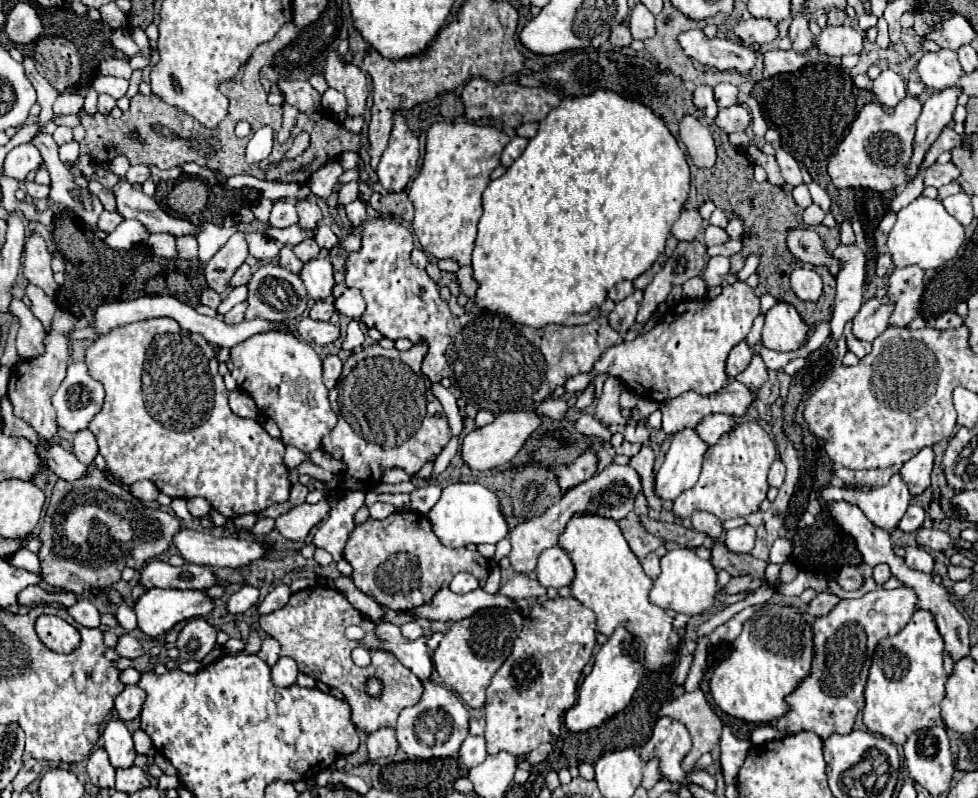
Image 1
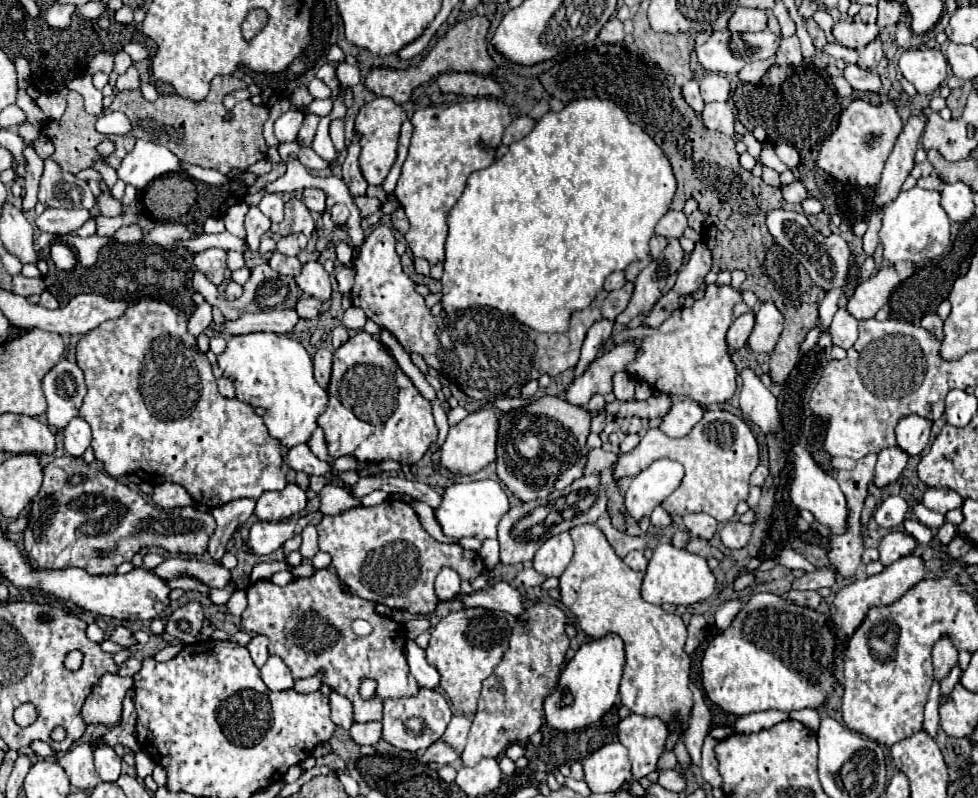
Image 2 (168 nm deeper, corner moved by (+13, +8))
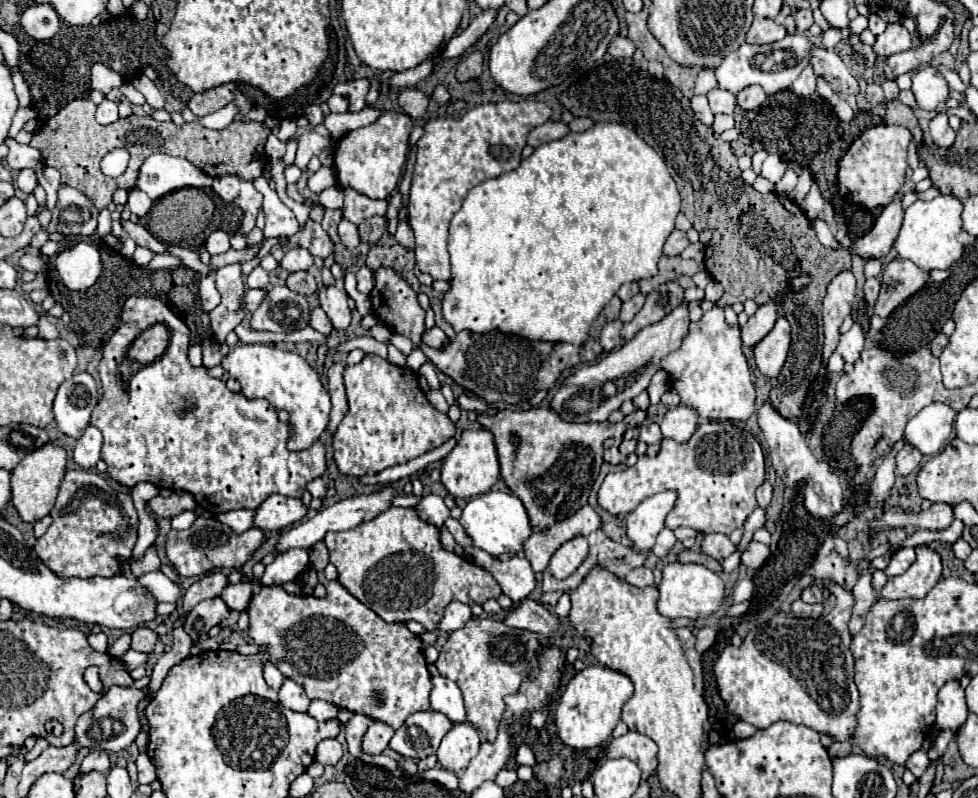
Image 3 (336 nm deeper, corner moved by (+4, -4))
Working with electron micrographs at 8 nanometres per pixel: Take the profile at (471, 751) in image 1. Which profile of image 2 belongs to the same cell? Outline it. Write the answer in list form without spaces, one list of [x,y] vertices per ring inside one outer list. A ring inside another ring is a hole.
[[[437,740],[437,742],[433,742],[417,760],[419,762],[423,762],[423,764],[427,764],[427,762],[435,762],[435,764],[451,764],[451,762],[455,762],[459,758],[459,754],[449,746],[449,744],[445,744],[445,742],[441,742],[441,740]]]

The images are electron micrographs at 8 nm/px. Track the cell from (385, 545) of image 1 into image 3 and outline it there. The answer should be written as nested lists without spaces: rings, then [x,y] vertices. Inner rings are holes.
[[[388,508],[374,520],[364,522],[352,530],[328,532],[324,544],[328,546],[330,562],[338,568],[338,582],[386,622],[416,620],[426,630],[438,630],[444,608],[452,600],[460,600],[464,604],[484,604],[488,598],[498,598],[502,594],[498,582],[488,570],[454,552],[444,550],[438,528],[420,520],[414,508]]]

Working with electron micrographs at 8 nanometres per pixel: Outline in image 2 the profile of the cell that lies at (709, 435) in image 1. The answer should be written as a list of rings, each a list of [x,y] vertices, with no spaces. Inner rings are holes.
[[[675,398],[669,412],[661,418],[659,430],[667,436],[673,436],[673,438],[687,436],[691,432],[691,428],[701,420],[703,412],[705,410],[695,400]]]

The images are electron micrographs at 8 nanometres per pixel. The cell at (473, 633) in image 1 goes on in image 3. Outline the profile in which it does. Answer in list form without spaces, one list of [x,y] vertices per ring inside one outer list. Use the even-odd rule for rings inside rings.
[[[470,618],[462,628],[450,632],[440,650],[436,668],[442,676],[456,682],[464,696],[466,720],[486,738],[494,740],[504,712],[504,696],[514,694],[518,686],[536,672],[540,640],[530,630],[508,628],[490,618]]]

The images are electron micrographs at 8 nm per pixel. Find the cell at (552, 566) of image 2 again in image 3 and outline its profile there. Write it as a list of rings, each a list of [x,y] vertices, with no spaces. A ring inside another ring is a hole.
[[[584,536],[568,540],[566,544],[562,544],[554,552],[554,556],[552,556],[550,564],[548,564],[548,572],[554,578],[564,580],[564,578],[568,578],[570,574],[576,572],[576,568],[584,562],[586,554],[588,554],[588,542],[586,542]]]

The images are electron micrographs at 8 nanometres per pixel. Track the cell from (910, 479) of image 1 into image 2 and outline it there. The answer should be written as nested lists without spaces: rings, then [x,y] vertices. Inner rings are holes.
[[[917,414],[903,416],[895,428],[897,446],[901,450],[905,450],[909,456],[919,454],[929,442],[931,426],[933,426],[933,420],[929,420],[929,418],[923,418]]]

